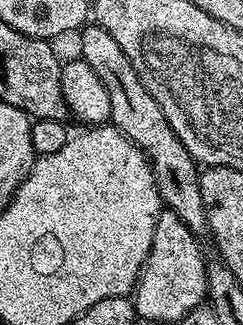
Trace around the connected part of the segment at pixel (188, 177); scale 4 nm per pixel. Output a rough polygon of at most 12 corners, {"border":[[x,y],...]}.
{"border":[[98,25],[79,58],[110,97],[111,126],[148,158],[161,204],[207,236],[200,171]]}

